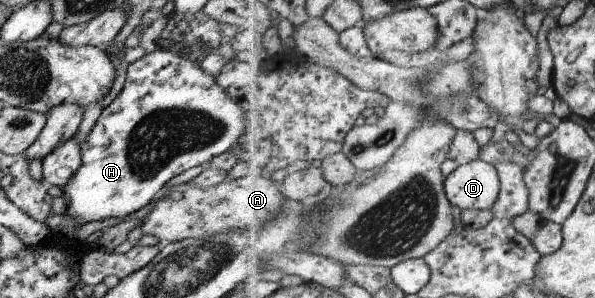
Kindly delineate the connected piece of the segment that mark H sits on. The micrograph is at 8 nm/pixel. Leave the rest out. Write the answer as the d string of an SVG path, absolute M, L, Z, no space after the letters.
M156 49L153 53L143 55L140 59L127 65L123 89L119 91L115 99L105 109L102 109L97 121L95 121L95 125L91 127L91 131L83 139L83 144L78 145L81 152L82 165L77 169L77 173L73 173L73 177L67 181L67 187L62 189L62 199L65 201L66 206L64 215L75 219L75 221L81 221L81 223L101 221L103 219L111 219L111 217L125 217L129 213L135 213L144 205L149 204L155 198L155 193L171 178L187 171L189 168L203 165L203 163L211 162L215 158L227 154L233 143L237 141L237 137L243 135L245 129L243 121L245 121L245 117L243 117L241 105L235 99L231 99L225 91L222 91L221 87L215 83L214 77L205 74L200 69L199 64L197 61L186 61L169 50Z

